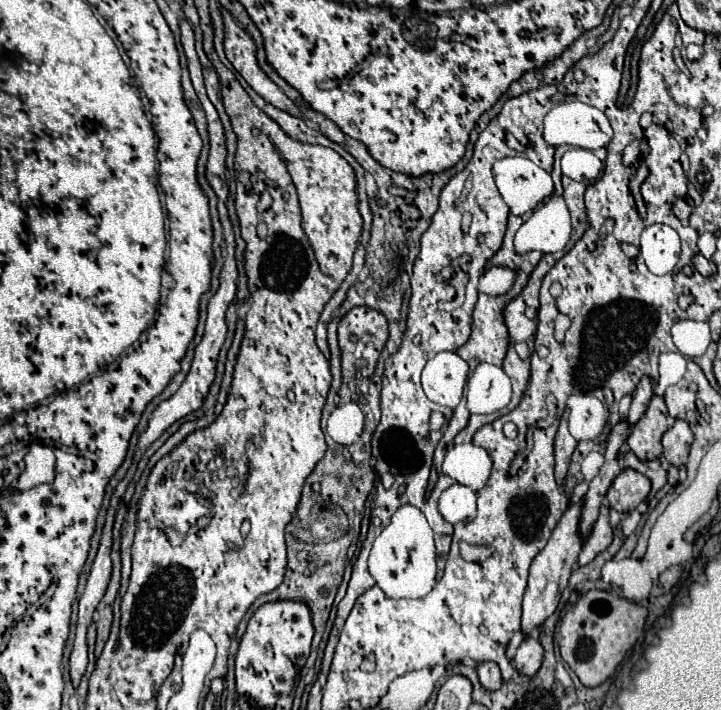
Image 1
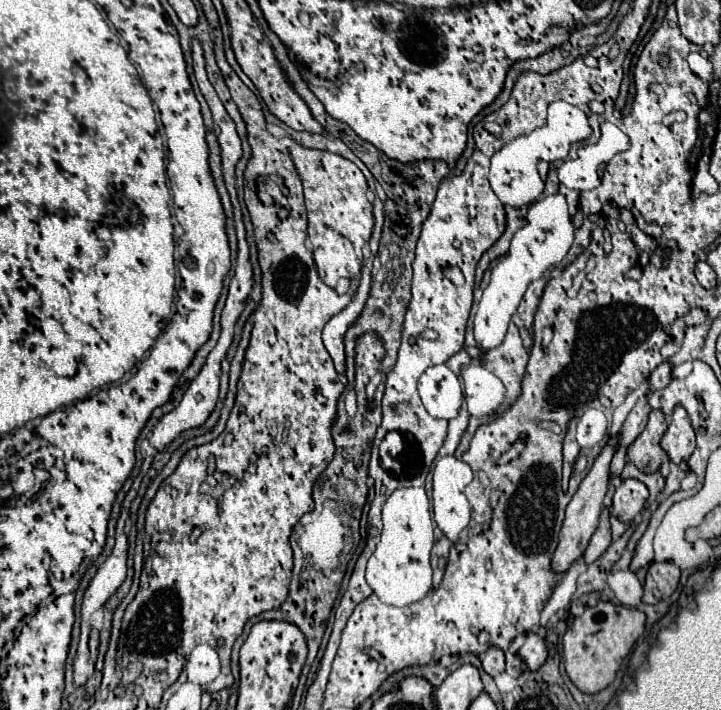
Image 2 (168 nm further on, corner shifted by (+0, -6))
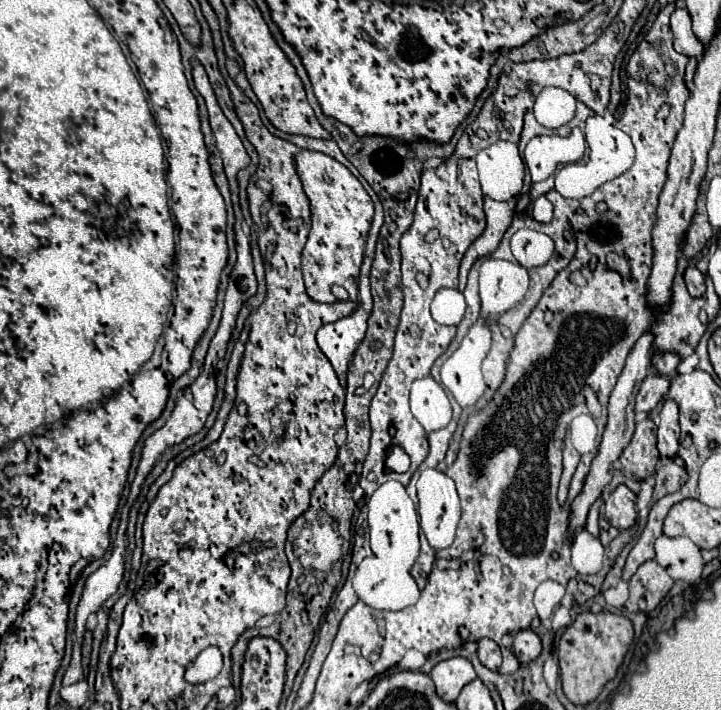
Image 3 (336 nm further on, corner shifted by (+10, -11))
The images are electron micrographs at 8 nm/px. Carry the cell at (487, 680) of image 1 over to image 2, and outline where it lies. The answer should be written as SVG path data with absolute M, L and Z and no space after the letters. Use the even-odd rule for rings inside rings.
M490 647L484 655L480 655L482 667L490 677L496 677L500 673L504 673L504 653L496 647Z

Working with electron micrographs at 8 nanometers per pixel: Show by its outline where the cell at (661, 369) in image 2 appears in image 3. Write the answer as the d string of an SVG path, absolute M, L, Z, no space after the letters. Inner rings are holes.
M656 352L654 354L654 368L662 376L674 374L674 370L676 370L678 364L680 364L680 358L674 352Z

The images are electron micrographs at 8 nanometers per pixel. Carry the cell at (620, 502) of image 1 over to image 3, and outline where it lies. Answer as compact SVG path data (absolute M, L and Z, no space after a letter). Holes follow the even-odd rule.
M620 484L604 502L604 518L618 530L626 530L636 522L636 494Z

